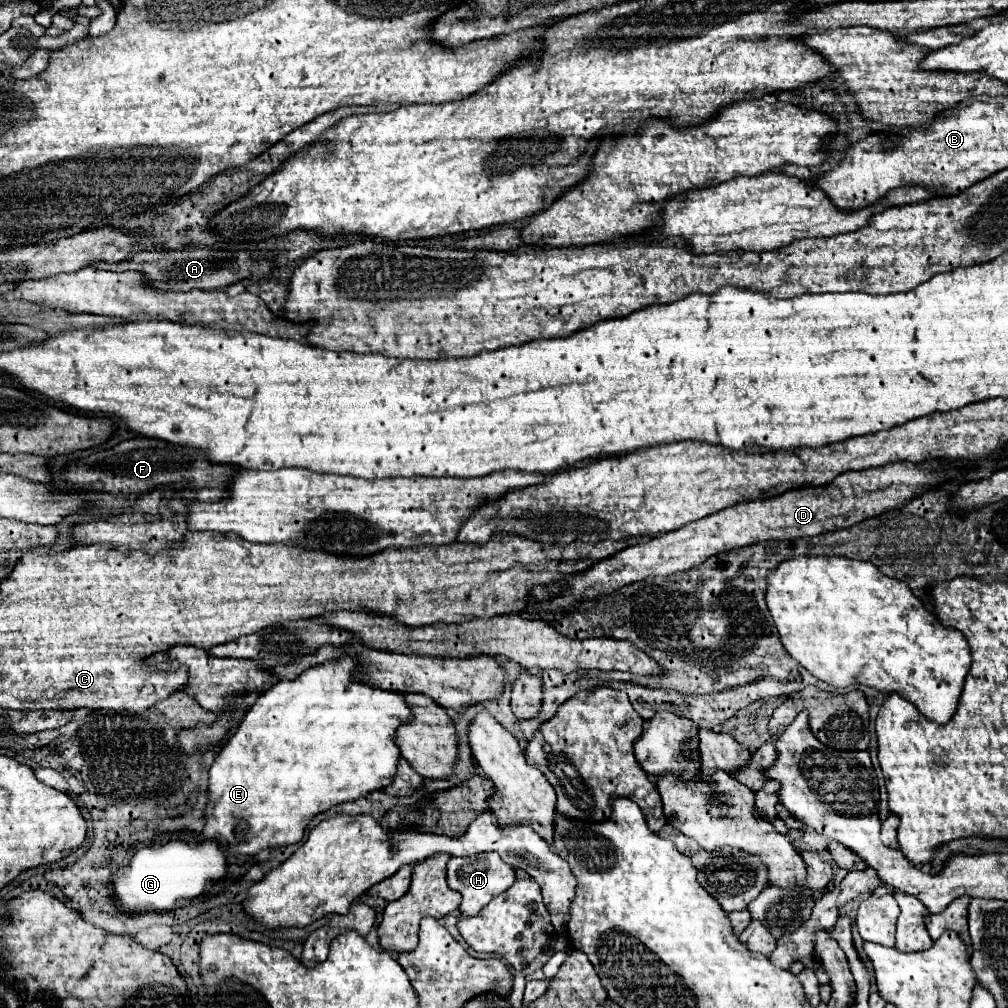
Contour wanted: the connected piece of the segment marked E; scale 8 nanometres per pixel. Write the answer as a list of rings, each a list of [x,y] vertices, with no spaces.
[[[350,656],[344,660],[330,660],[328,664],[320,664],[316,668],[308,668],[304,670],[300,676],[296,676],[294,680],[278,680],[274,682],[268,690],[264,690],[258,700],[254,702],[254,706],[248,710],[244,722],[236,728],[236,732],[230,736],[230,740],[224,744],[224,748],[220,750],[220,754],[216,756],[212,768],[210,768],[210,802],[204,810],[204,832],[202,838],[208,840],[216,840],[224,844],[226,850],[234,852],[234,854],[258,854],[264,848],[280,848],[280,846],[292,846],[298,844],[304,838],[304,830],[308,826],[308,822],[320,814],[326,812],[328,808],[340,804],[340,802],[352,802],[358,800],[360,796],[368,796],[374,790],[386,788],[386,784],[390,784],[396,776],[396,766],[398,760],[402,758],[400,748],[396,744],[396,730],[398,726],[406,724],[412,720],[412,710],[408,708],[404,696],[400,696],[398,692],[386,692],[386,690],[378,690],[372,684],[366,684],[364,680],[360,680],[356,676],[358,672],[356,660],[352,660]]]

